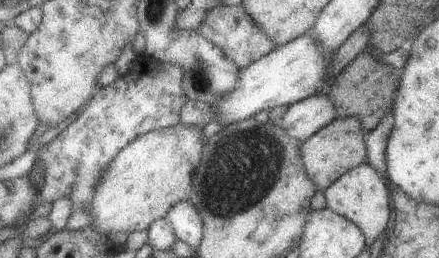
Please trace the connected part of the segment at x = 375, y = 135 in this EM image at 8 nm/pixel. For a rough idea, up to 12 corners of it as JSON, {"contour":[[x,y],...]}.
{"contour":[[392,113],[364,138],[367,162],[387,181],[386,146]]}

